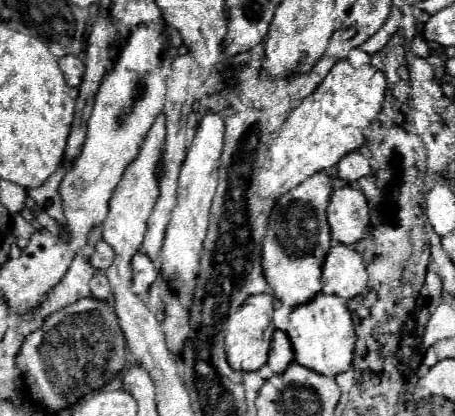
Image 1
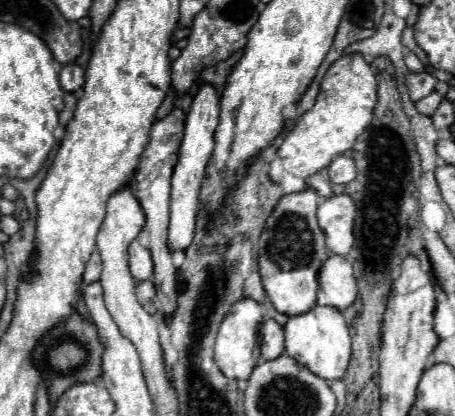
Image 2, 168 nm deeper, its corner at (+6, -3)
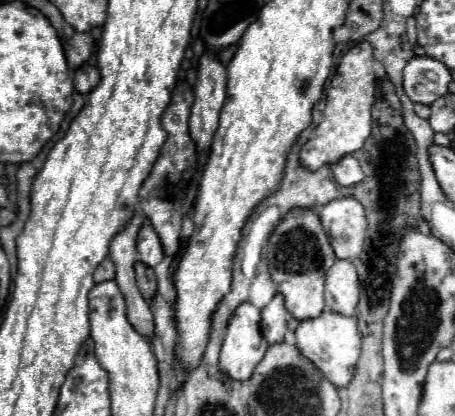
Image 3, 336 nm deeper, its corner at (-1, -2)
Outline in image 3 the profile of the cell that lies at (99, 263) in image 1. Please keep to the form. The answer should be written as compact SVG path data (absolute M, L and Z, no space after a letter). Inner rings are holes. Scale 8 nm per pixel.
M106 257L106 259L98 265L98 269L96 269L96 273L94 273L94 281L96 281L96 283L102 283L102 281L108 281L108 279L114 279L114 263Z

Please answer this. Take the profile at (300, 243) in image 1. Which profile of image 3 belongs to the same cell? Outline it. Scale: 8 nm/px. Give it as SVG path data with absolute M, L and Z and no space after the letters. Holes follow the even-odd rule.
M296 207L286 213L280 225L272 231L266 249L266 261L276 291L284 297L286 311L298 321L320 315L324 309L324 277L334 265L336 255L314 209Z

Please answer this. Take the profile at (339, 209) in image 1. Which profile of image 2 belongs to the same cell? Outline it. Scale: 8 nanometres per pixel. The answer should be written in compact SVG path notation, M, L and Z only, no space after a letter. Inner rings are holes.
M347 194L331 196L319 204L317 220L319 228L325 232L327 248L337 256L345 256L355 242L355 202Z

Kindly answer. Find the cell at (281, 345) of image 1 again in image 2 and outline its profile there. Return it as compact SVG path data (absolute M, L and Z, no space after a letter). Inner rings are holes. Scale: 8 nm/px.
M265 320L261 324L261 358L263 360L275 360L283 354L283 328L275 320Z

